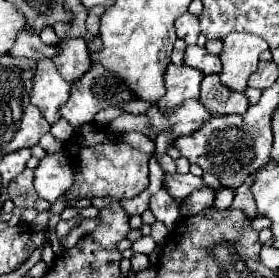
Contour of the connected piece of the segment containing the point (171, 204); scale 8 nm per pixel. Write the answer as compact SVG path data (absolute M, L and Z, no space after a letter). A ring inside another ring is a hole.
M161 188L157 194L151 196L151 202L149 202L149 210L155 214L157 220L161 220L169 230L175 228L177 224L177 218L181 220L181 212L179 212L179 202L175 202L165 188Z

